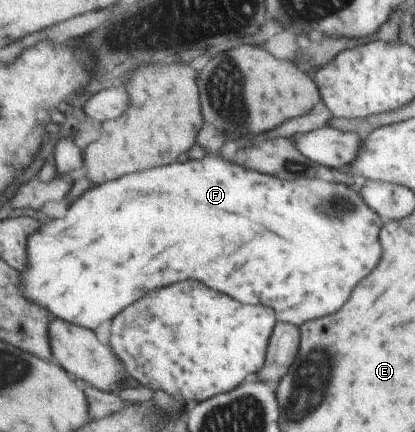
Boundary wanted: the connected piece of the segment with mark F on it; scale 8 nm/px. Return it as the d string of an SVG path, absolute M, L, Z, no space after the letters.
M206 154L201 159L186 162L172 163L169 165L156 165L150 170L128 174L116 182L108 182L104 186L93 186L77 201L69 205L64 216L58 216L52 221L42 223L41 228L29 240L29 268L20 271L23 274L23 293L39 305L46 307L52 318L58 317L69 323L96 330L102 322L112 320L120 314L122 308L136 302L148 290L158 290L164 286L172 286L182 280L200 280L216 290L226 290L230 296L238 298L246 304L266 304L278 310L278 320L301 327L307 322L336 314L344 308L350 300L354 286L366 278L380 262L383 256L381 246L381 233L384 220L365 201L358 192L350 192L348 186L340 183L326 182L318 177L313 179L297 178L285 180L278 175L263 173L256 169L230 164L220 156Z

